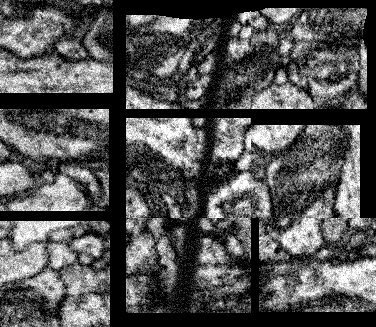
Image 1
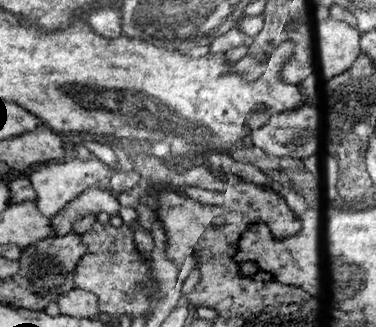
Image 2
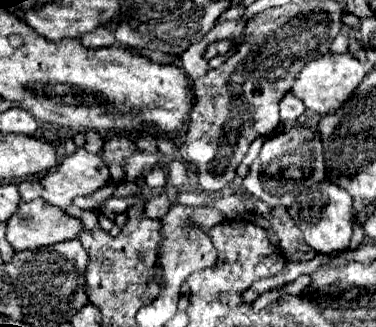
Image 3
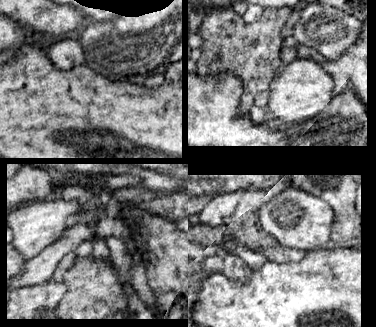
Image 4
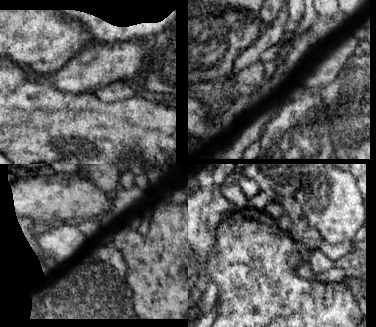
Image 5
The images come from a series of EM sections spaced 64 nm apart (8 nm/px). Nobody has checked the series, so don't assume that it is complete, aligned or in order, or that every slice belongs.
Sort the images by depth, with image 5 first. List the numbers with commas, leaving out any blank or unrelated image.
5, 3, 1, 2, 4

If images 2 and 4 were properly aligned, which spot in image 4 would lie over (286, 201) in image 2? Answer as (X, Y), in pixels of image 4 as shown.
(246, 260)

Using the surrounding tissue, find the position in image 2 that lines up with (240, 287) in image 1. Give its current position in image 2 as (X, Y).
(307, 242)

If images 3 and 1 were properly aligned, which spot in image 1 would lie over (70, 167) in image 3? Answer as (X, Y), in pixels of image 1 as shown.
(46, 192)

